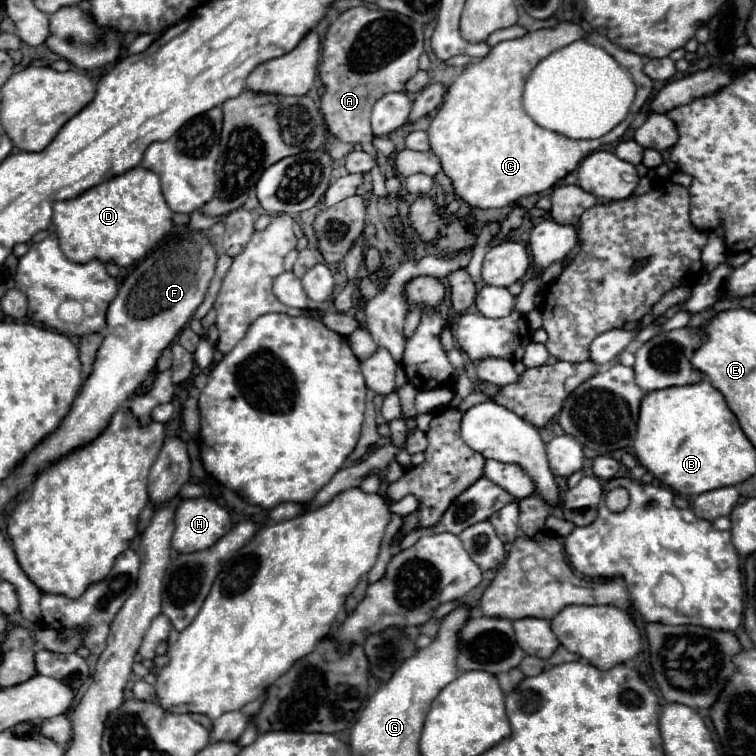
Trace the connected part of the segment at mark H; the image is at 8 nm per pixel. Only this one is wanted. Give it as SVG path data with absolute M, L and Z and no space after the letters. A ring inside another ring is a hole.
M211 498L181 500L175 512L173 548L177 552L197 552L213 546L231 530L229 512Z

